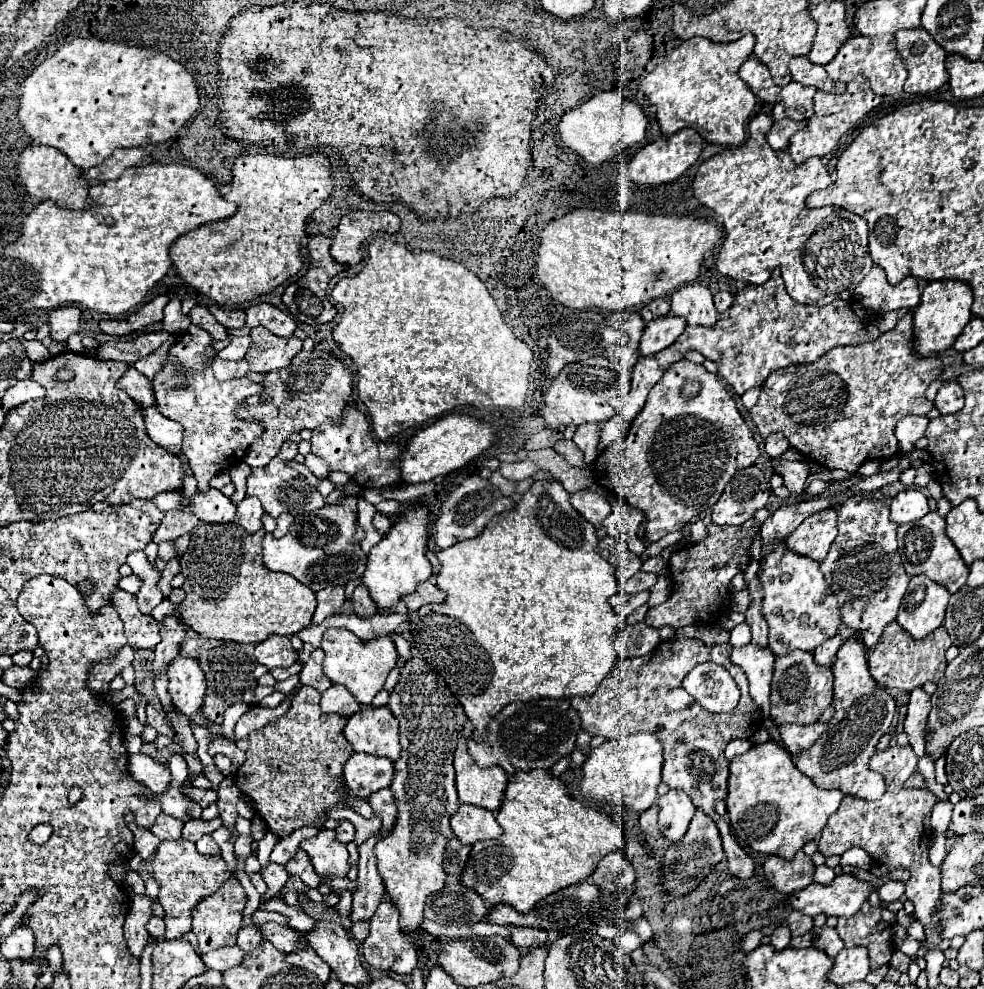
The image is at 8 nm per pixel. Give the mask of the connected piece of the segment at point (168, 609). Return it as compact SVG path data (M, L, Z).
M164 598L156 608L154 608L154 612L152 612L152 616L158 620L158 622L162 622L162 618L166 616L166 614L172 614L174 612L174 604L170 604L170 600L168 598Z

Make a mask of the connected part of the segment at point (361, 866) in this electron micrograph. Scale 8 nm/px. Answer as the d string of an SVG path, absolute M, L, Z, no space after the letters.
M372 834L364 844L358 846L360 862L358 862L358 886L352 894L352 914L350 920L368 920L372 912L384 898L384 884L376 872L376 858L374 846L378 842L378 834Z

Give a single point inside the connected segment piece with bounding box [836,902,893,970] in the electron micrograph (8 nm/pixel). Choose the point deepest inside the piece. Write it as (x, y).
(868, 929)

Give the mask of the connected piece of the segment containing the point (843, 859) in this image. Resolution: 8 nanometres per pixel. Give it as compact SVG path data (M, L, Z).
M850 848L840 856L840 866L856 866L856 868L870 870L872 864L874 864L872 858L862 848Z

